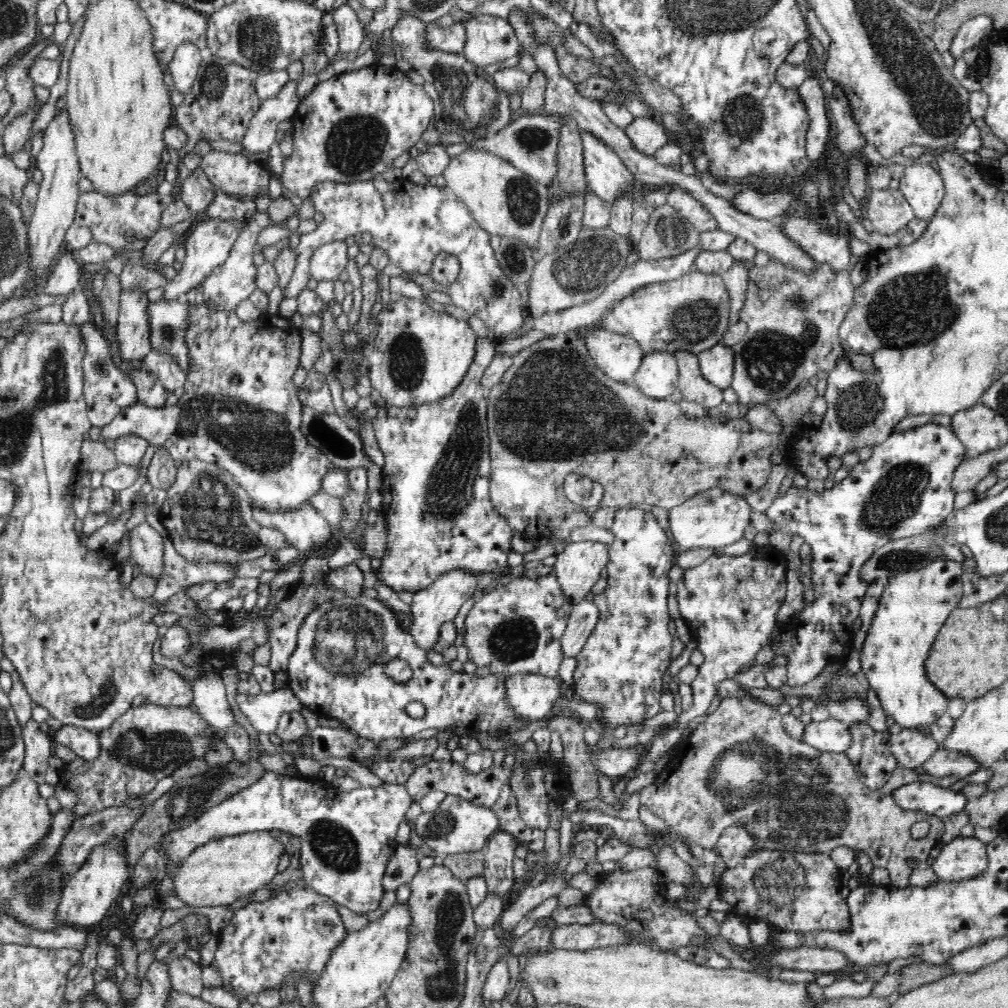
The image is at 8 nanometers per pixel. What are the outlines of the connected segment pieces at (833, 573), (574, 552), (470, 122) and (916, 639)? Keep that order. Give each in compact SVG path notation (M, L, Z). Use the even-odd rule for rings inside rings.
M929 423L924 426L918 426L911 430L906 430L904 432L895 432L884 443L879 443L874 448L872 452L872 457L866 462L859 462L856 464L852 470L850 470L847 478L842 480L840 483L835 483L831 490L825 490L822 492L822 496L815 494L808 490L800 490L795 487L791 487L785 496L777 497L773 504L766 510L766 516L781 530L783 533L791 533L792 535L798 534L803 540L808 543L812 549L812 564L810 564L810 569L812 569L811 580L814 584L814 596L815 600L806 604L804 609L799 613L794 613L792 618L784 624L776 625L772 636L770 636L771 648L775 651L775 657L781 654L787 654L789 657L787 664L787 681L788 686L804 686L808 684L810 680L816 678L820 671L828 664L828 662L834 659L841 659L843 653L848 653L853 648L853 639L857 637L854 632L852 632L852 624L854 620L859 616L859 610L867 589L869 585L868 582L864 582L860 578L860 568L873 556L874 552L878 550L881 546L884 546L887 542L891 540L896 540L908 536L918 536L918 534L924 534L929 529L933 527L938 527L942 525L945 518L952 512L955 492L953 492L952 480L954 476L954 471L956 468L965 460L966 450L964 444L958 439L958 436L951 430L950 427L940 426L938 424Z
M572 541L558 554L555 575L570 603L579 603L598 582L609 562L608 548L602 542Z
M405 13L394 24L394 30L387 35L400 45L402 58L395 60L395 66L405 73L408 70L416 70L425 82L432 84L439 95L439 103L442 106L445 128L441 134L449 132L461 132L470 149L476 147L478 140L484 140L487 136L501 131L510 118L509 95L500 92L494 86L493 75L483 75L481 67L471 63L463 53L448 53L435 50L427 46L425 42L425 30L429 26L420 20Z
M934 560L926 568L917 571L898 572L887 579L882 591L878 608L871 620L871 625L865 634L859 658L861 670L868 679L870 688L876 692L885 716L892 718L903 729L917 729L930 726L947 712L949 699L936 688L926 674L925 662L932 643L939 634L941 626L962 598L963 588L961 576L965 568L952 560Z

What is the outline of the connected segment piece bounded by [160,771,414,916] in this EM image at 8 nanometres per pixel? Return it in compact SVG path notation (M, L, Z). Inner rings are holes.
M267 771L260 780L209 808L199 819L195 819L184 828L168 831L161 837L160 846L167 856L166 875L172 876L178 870L178 864L182 864L190 856L190 852L194 852L198 846L210 840L278 829L300 838L299 861L306 886L334 903L364 916L378 910L380 906L380 900L385 893L381 883L382 877L392 852L396 850L396 832L400 822L405 820L406 811L413 801L405 784L384 783L377 788L362 786L343 792L332 783L317 777L305 779L299 775L289 777L285 773Z

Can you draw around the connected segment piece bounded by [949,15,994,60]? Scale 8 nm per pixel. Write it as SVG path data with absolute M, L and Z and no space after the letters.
M976 16L962 25L950 46L950 54L955 60L962 57L968 48L978 45L986 35L993 35L994 20L990 16Z

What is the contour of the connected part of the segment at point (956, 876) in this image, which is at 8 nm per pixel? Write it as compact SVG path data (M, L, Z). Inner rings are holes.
M974 835L956 836L936 850L931 867L939 879L948 883L976 878L988 868L986 846Z

